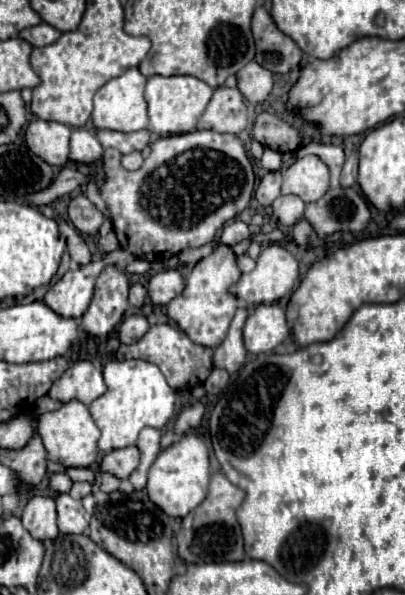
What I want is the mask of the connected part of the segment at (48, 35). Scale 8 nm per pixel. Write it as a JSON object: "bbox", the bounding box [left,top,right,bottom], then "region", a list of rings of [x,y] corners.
{"bbox":[20,23,62,47],"region":[[[40,23],[40,25],[28,27],[28,29],[24,29],[24,31],[20,33],[20,37],[24,37],[24,39],[26,39],[30,45],[34,45],[34,47],[46,47],[46,45],[54,43],[60,35],[62,35],[62,33],[60,33],[56,27],[48,25],[48,23]]]}

